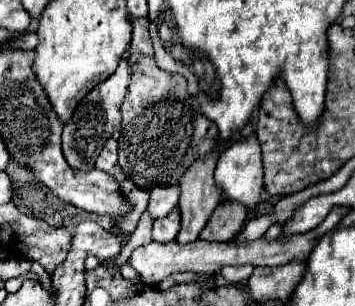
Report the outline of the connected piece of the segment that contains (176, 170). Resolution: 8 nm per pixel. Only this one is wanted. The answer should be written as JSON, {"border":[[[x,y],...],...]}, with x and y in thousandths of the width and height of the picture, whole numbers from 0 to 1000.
{"border":[[[372,59],[366,72],[372,144],[361,209],[372,222],[372,261],[349,314],[349,340],[338,340],[344,444],[332,458],[332,529],[383,608],[423,621],[434,608],[501,601],[524,549],[552,516],[575,516],[597,490],[614,425],[608,405],[563,366],[552,320],[530,307],[524,261],[507,242],[479,242],[439,216],[417,59]]]}

